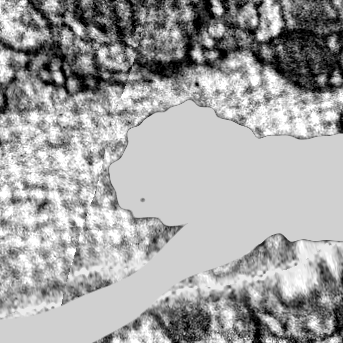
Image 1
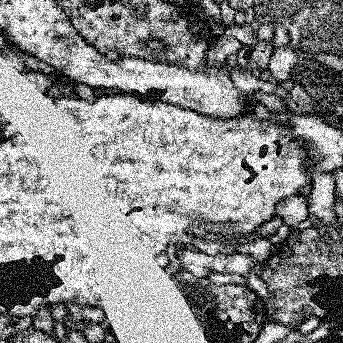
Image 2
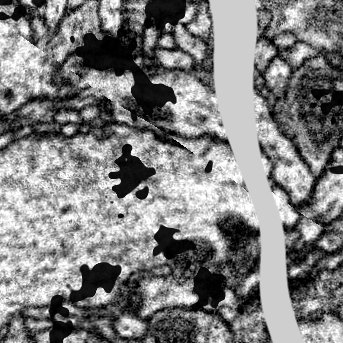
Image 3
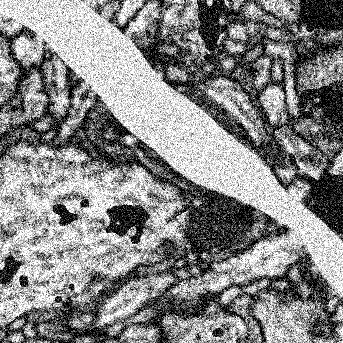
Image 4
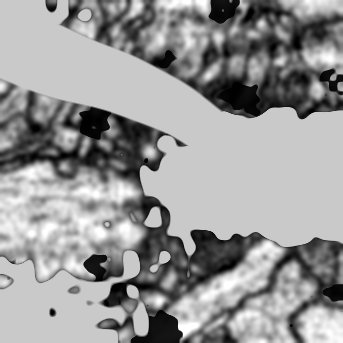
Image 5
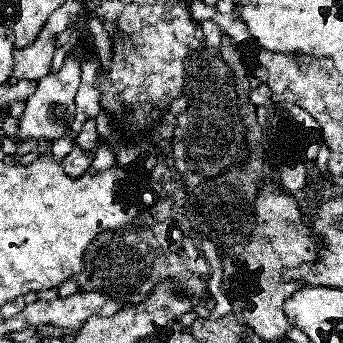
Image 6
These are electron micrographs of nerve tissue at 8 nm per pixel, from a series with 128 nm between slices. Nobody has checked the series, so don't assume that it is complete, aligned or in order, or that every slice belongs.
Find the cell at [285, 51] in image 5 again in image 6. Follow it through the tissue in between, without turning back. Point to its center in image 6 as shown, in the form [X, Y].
[260, 96]

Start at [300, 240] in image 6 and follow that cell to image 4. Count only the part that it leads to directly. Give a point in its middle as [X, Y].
[287, 331]

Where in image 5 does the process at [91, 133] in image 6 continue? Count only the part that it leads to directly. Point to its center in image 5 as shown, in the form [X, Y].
[66, 138]

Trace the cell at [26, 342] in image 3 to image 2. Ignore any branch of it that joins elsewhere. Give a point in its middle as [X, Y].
[45, 321]

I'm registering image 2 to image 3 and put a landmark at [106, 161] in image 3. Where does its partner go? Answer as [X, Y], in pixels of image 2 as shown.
[125, 133]

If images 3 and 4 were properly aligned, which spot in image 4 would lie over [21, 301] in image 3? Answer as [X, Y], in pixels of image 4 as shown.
[0, 318]

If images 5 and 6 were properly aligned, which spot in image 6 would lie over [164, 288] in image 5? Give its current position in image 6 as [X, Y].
[178, 262]

